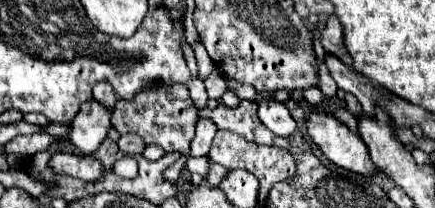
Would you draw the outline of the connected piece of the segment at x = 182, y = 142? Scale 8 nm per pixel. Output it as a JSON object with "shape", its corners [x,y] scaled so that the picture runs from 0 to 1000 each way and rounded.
{"shape":[[[368,409],[368,418],[345,418],[317,447],[303,486],[271,476],[253,591],[276,649],[313,639],[326,659],[336,697],[354,688],[354,697],[368,697],[386,736],[414,726],[423,755],[432,755],[451,572],[455,572],[455,524],[446,514],[428,409],[395,409],[395,418]]]}

